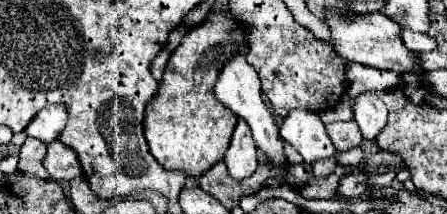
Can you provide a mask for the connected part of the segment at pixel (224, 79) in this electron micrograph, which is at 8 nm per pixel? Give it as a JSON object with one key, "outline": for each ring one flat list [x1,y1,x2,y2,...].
{"outline":[[236,55,228,65,224,65,216,85,214,85,214,95,228,107,232,109,238,117,246,119,246,123,252,129,252,137,256,141,256,147,264,153,264,157,278,165,278,167,288,167,288,157,284,153,282,137,280,137,280,125,276,123,276,115,270,113,266,103,262,101,262,91,260,91,260,79,256,77,256,71,248,65,244,55]]}

